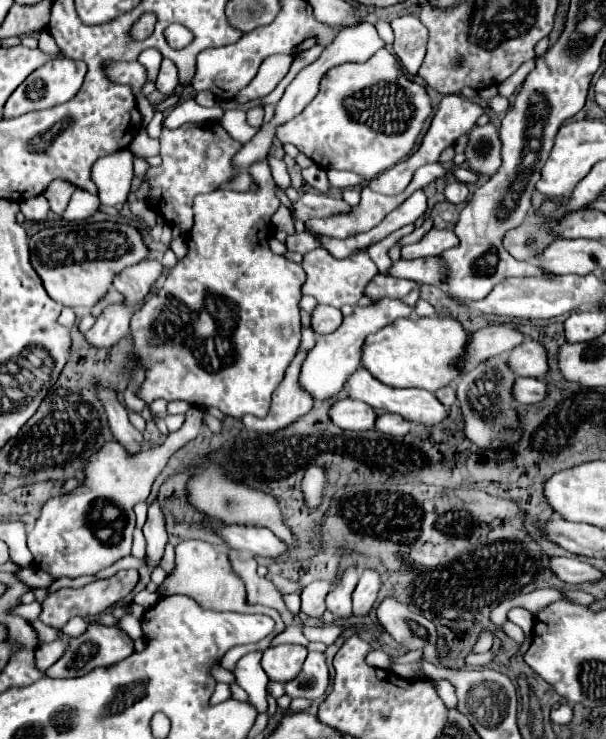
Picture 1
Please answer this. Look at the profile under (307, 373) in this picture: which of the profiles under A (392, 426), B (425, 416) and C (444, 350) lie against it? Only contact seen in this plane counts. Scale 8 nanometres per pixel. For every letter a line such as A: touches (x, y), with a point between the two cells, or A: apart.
A: apart
B: touches (350, 374)
C: touches (379, 330)

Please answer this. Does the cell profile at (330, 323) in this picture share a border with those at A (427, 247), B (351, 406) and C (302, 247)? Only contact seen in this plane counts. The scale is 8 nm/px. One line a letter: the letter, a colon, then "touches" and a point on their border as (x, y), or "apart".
A: apart
B: apart
C: apart

